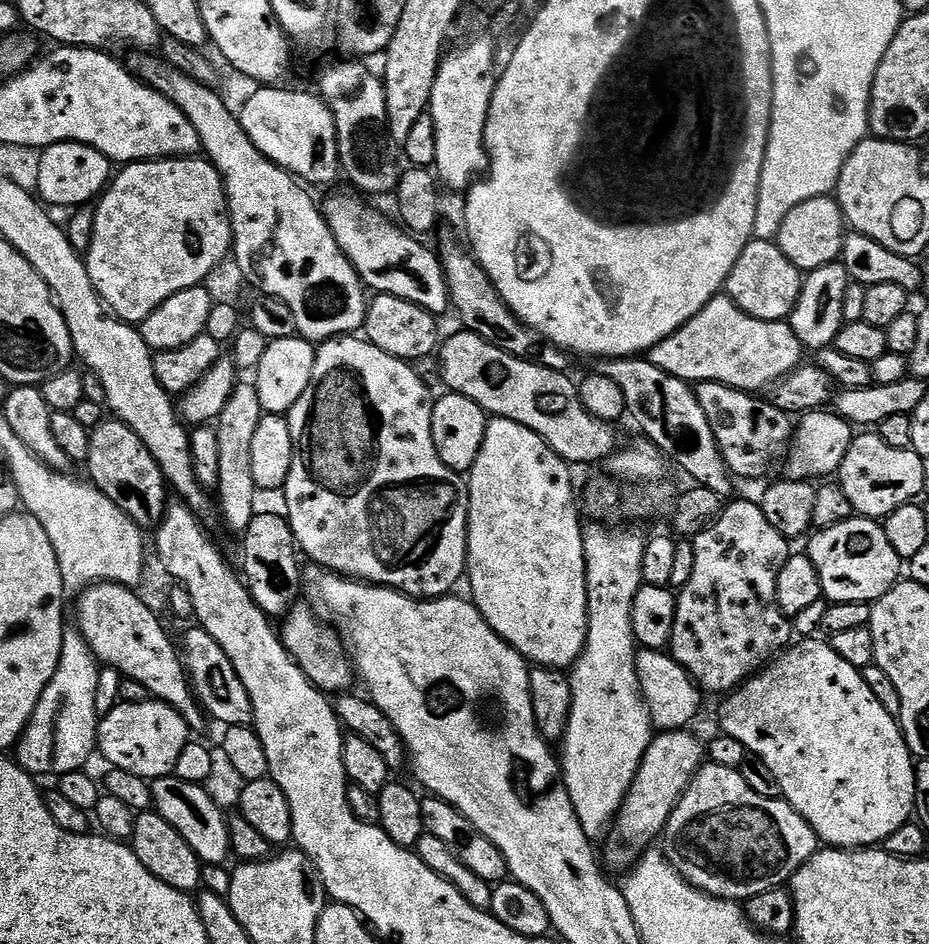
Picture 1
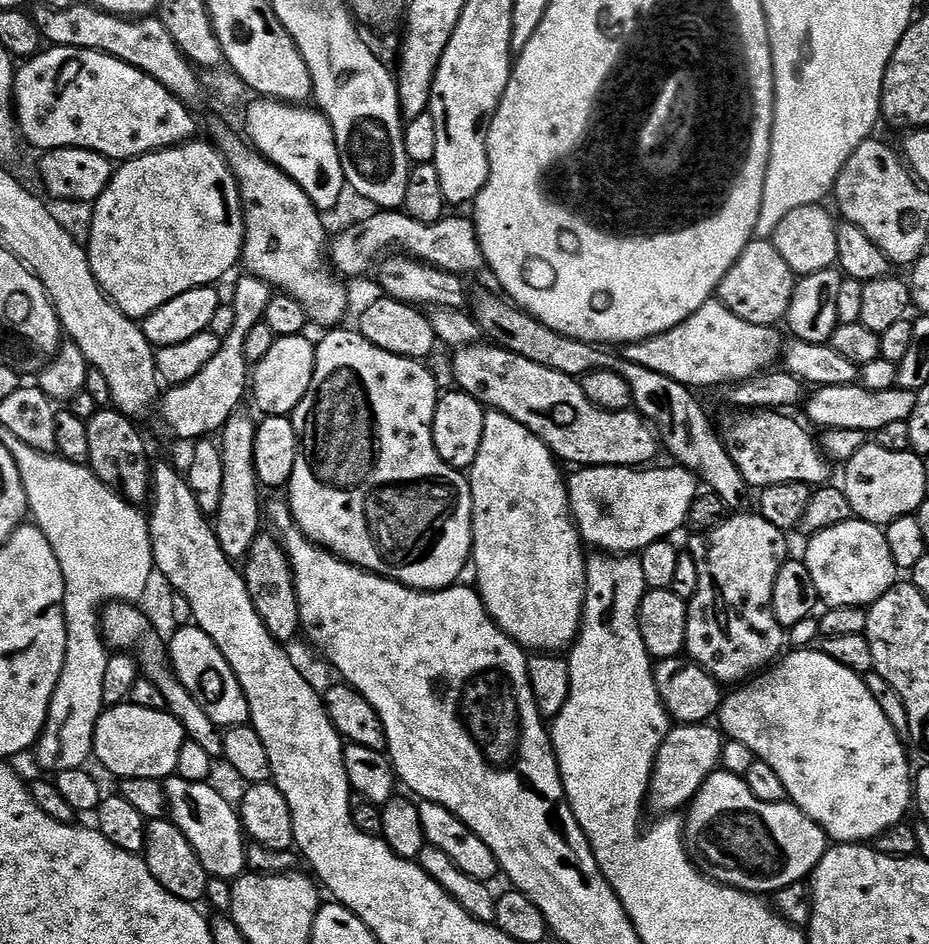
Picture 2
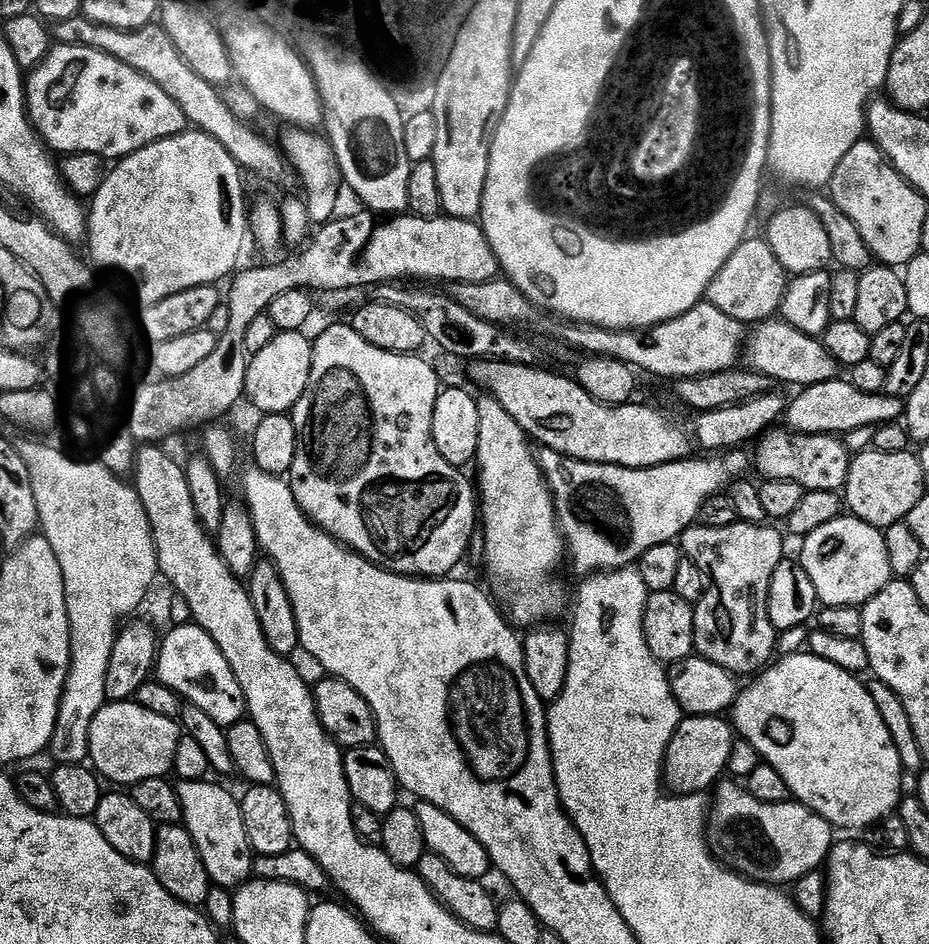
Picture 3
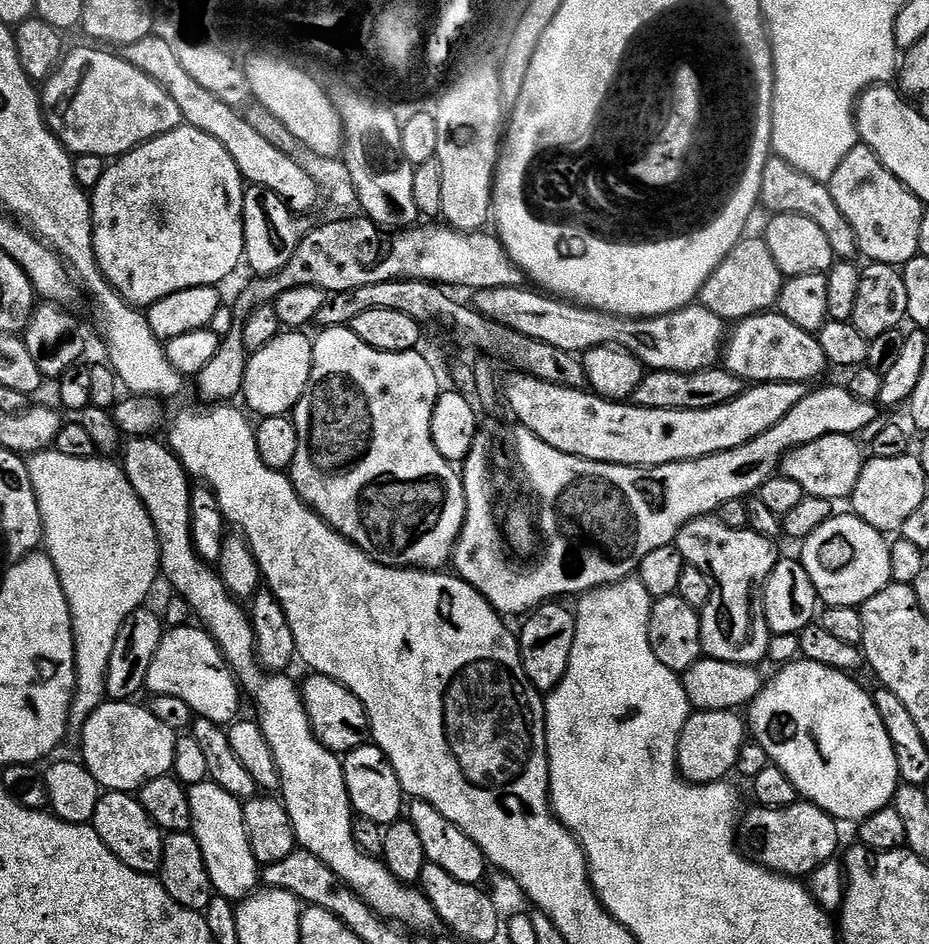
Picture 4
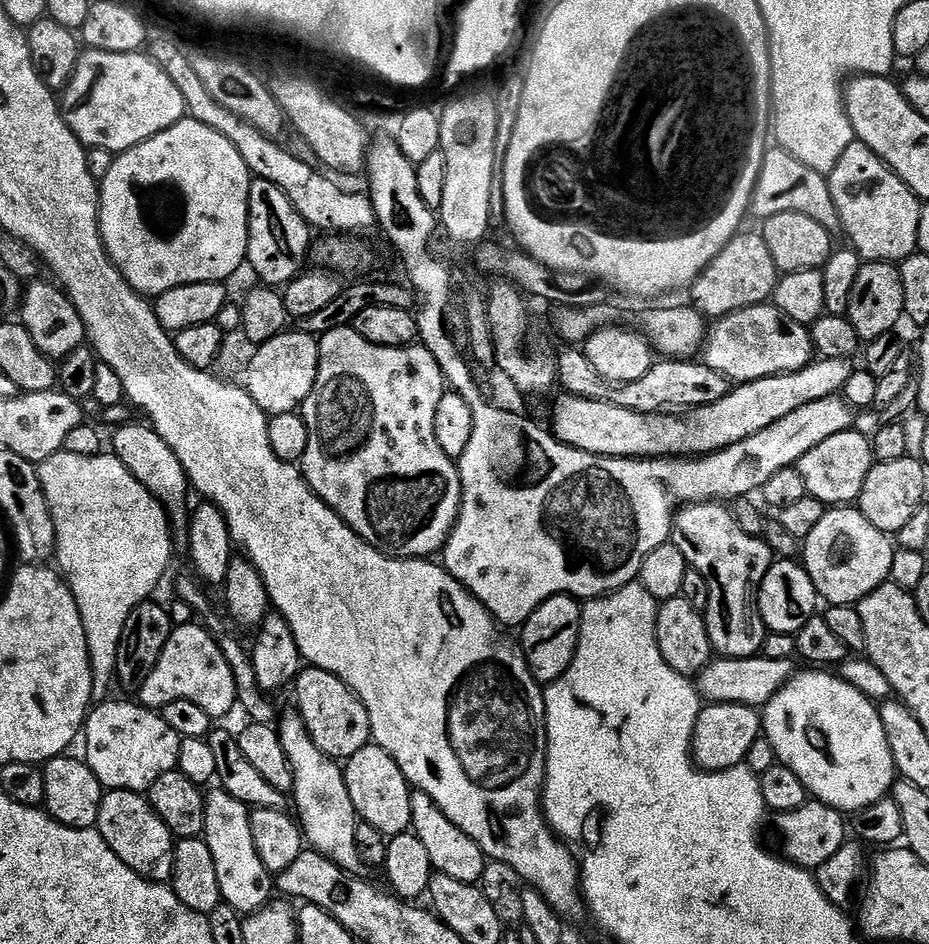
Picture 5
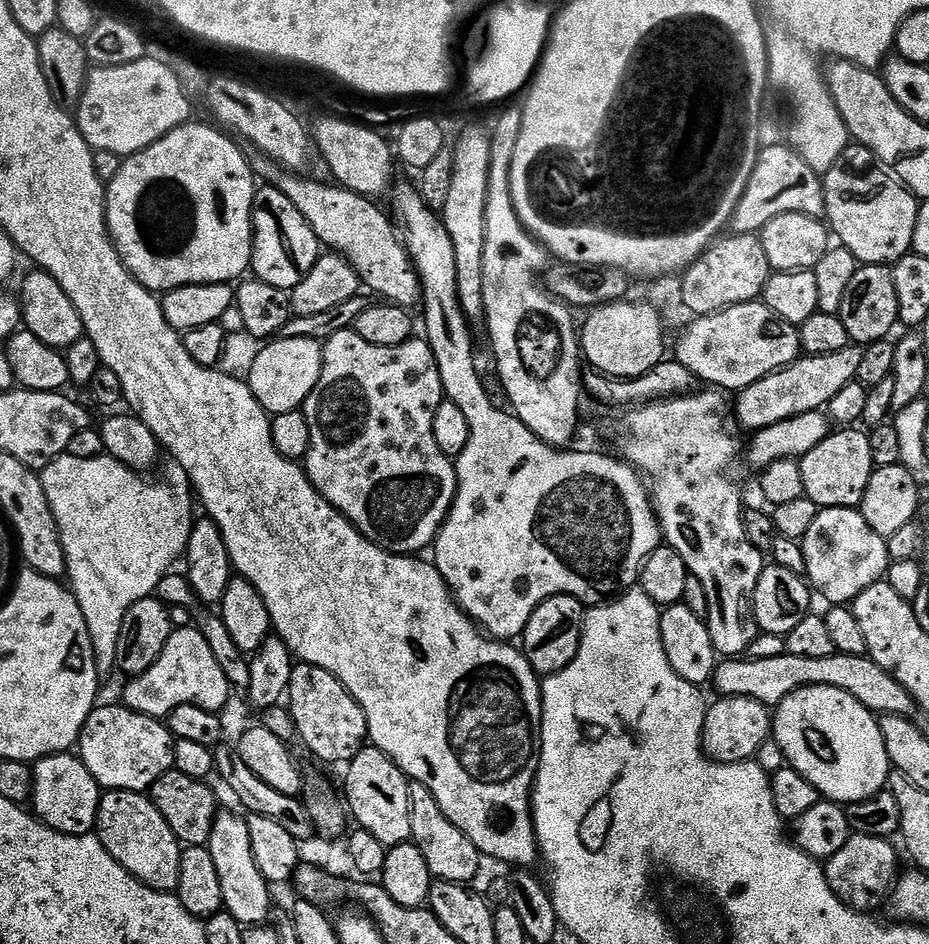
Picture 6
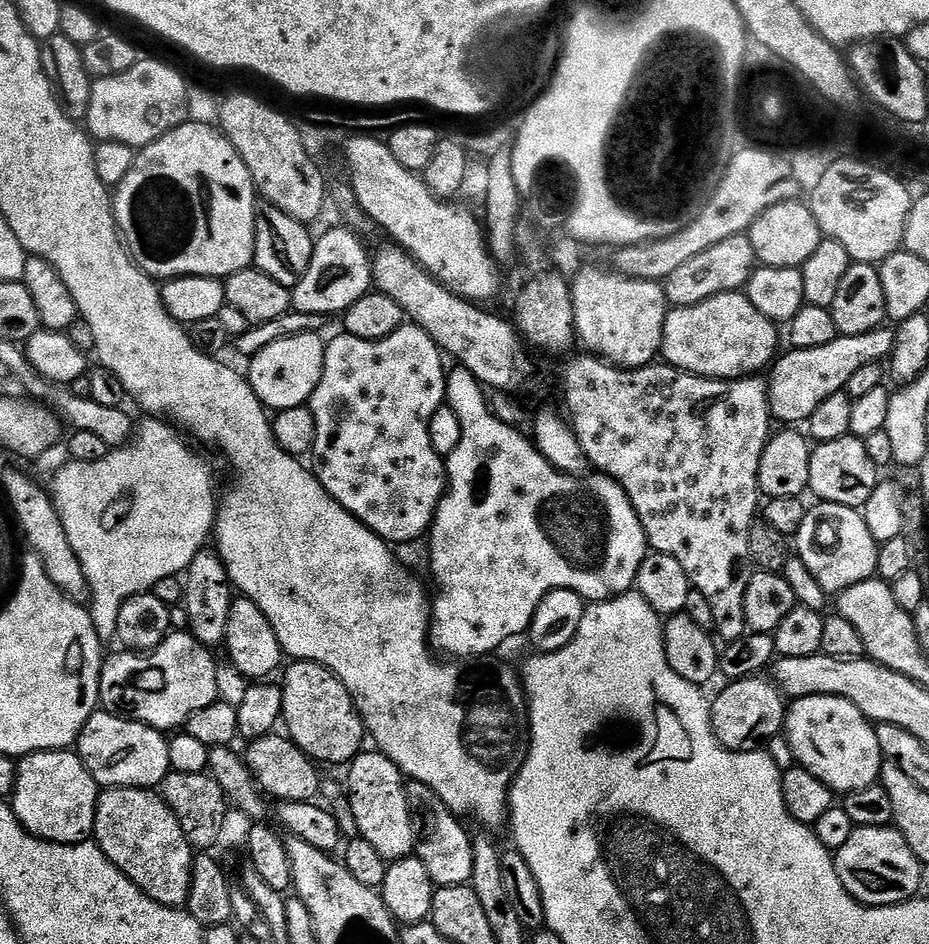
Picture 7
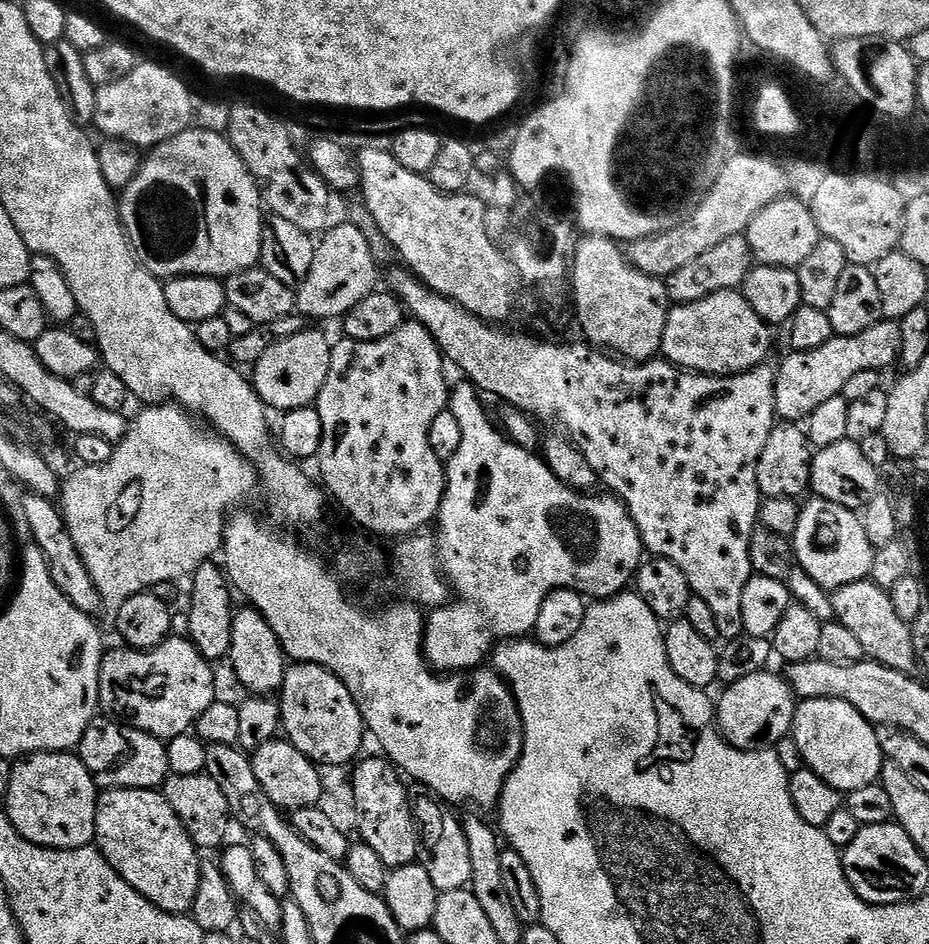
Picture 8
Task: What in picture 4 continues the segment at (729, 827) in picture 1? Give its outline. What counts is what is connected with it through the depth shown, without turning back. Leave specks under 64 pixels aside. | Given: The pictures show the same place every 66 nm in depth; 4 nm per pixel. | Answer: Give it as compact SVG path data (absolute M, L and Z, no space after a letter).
M794 802L788 808L756 806L753 809L749 816L747 813L743 817L738 836L751 859L764 868L780 872L783 876L804 878L837 855L836 847L840 844L837 821L818 806L807 802Z

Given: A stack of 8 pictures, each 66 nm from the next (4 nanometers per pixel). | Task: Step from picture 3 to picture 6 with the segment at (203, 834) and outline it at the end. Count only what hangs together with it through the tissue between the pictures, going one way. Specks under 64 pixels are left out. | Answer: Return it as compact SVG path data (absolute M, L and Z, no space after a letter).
M221 811L216 817L206 847L208 853L214 858L214 867L218 870L218 882L222 882L223 911L229 912L241 926L268 924L270 920L268 916L272 906L272 898L270 896L272 888L268 880L262 878L262 874L258 874L258 865L254 862L254 850L250 850L248 821L243 815L240 816L235 816L232 812Z

